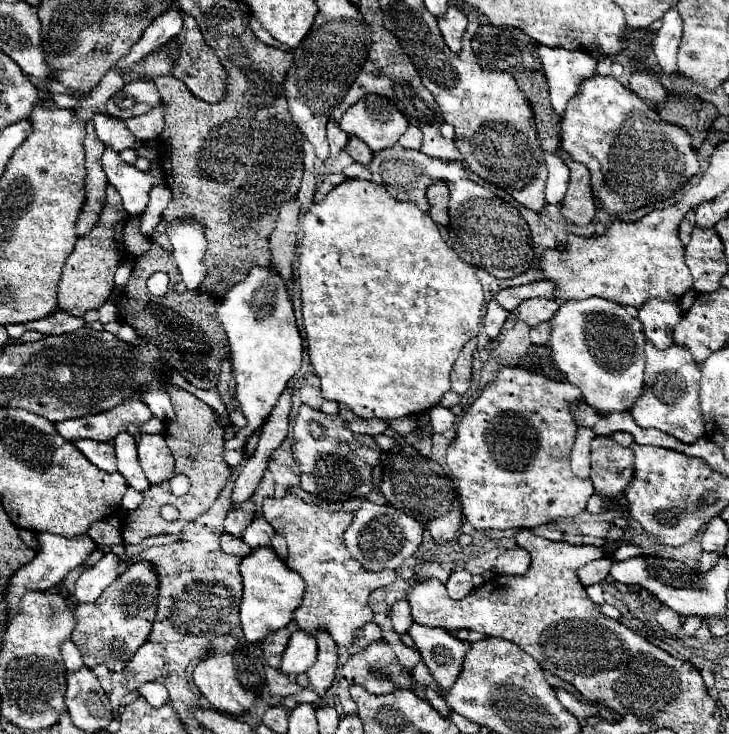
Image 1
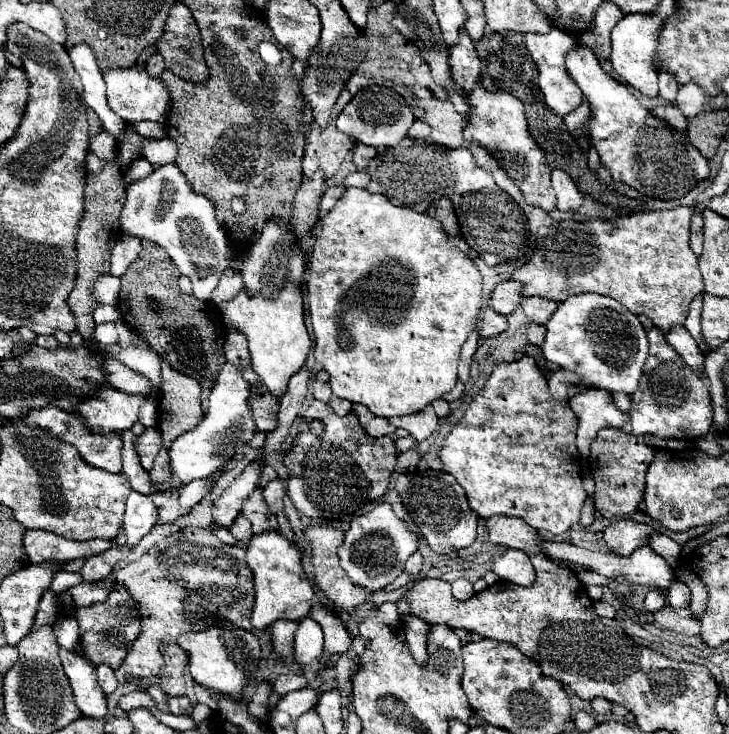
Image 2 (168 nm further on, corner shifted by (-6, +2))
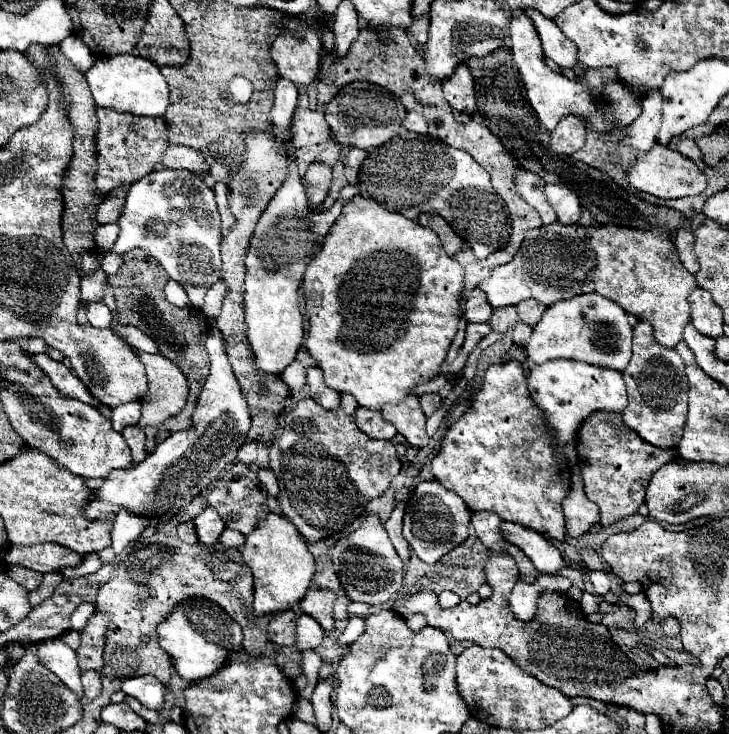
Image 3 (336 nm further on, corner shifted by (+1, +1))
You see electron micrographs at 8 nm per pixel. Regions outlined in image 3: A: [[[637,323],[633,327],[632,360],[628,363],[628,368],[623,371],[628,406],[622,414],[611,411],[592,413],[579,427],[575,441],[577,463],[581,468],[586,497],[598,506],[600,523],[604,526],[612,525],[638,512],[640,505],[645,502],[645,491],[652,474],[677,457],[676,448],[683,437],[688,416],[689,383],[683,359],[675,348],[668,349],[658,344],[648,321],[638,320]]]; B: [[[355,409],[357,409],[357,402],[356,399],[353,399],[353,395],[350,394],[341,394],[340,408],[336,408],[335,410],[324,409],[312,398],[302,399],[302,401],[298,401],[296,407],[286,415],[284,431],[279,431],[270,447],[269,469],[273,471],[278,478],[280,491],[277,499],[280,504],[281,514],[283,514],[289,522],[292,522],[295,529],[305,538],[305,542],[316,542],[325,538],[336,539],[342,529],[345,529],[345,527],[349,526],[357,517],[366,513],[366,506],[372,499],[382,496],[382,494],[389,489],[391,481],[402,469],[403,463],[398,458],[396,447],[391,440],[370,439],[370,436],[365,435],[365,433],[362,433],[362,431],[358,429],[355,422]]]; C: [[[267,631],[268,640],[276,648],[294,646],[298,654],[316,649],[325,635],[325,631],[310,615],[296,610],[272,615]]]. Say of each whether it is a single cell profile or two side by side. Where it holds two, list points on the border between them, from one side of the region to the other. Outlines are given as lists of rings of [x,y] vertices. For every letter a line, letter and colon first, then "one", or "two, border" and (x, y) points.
A: two, border (622, 414), (621, 419), (624, 424), (651, 444), (662, 448), (673, 447), (675, 449)
B: one
C: two, border (298, 613), (296, 616), (293, 645)

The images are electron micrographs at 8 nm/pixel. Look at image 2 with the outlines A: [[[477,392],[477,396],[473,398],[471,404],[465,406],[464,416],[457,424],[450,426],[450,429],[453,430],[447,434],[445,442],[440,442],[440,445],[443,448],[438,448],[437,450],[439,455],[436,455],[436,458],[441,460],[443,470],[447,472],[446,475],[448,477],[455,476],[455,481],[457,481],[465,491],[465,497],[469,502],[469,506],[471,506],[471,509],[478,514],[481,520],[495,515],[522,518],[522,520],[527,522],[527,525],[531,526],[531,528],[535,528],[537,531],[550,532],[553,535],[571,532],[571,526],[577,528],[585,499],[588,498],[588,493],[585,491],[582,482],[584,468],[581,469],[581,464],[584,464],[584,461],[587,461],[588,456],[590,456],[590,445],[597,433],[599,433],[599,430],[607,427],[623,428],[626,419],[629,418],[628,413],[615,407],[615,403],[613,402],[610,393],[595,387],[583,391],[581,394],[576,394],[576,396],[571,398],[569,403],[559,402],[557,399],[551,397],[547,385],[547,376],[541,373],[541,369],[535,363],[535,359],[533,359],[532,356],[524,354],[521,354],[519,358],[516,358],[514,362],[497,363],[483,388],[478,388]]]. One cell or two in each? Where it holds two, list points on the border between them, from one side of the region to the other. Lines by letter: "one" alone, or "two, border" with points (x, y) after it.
A: two, border (569, 403), (568, 406), (574, 413), (577, 422), (575, 445), (579, 457), (583, 461)

